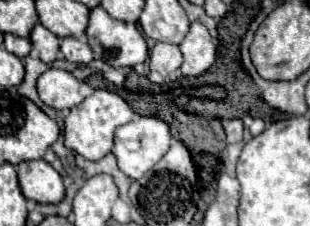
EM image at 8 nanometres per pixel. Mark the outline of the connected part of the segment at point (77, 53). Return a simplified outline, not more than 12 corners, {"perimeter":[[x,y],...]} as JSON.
{"perimeter":[[62,38],[68,62],[90,64],[92,50],[84,38]]}

